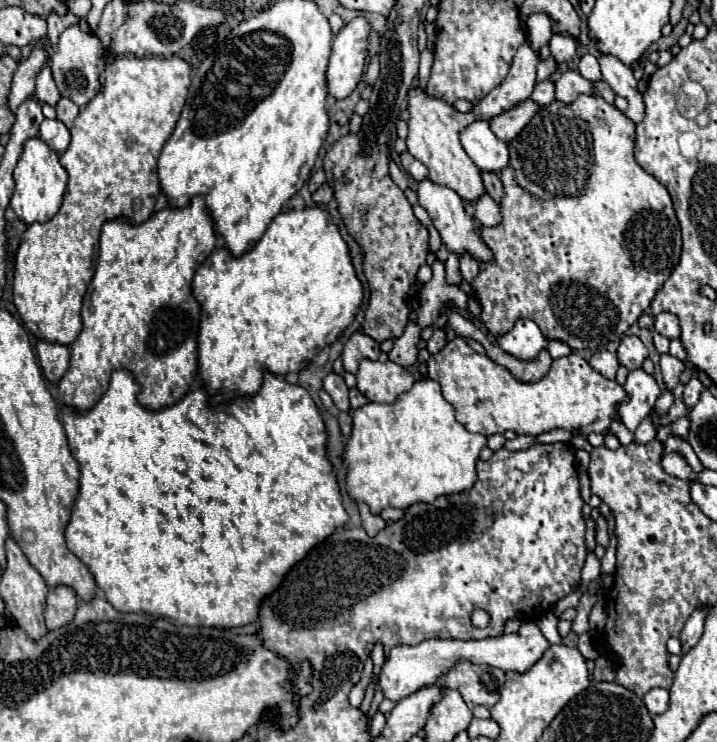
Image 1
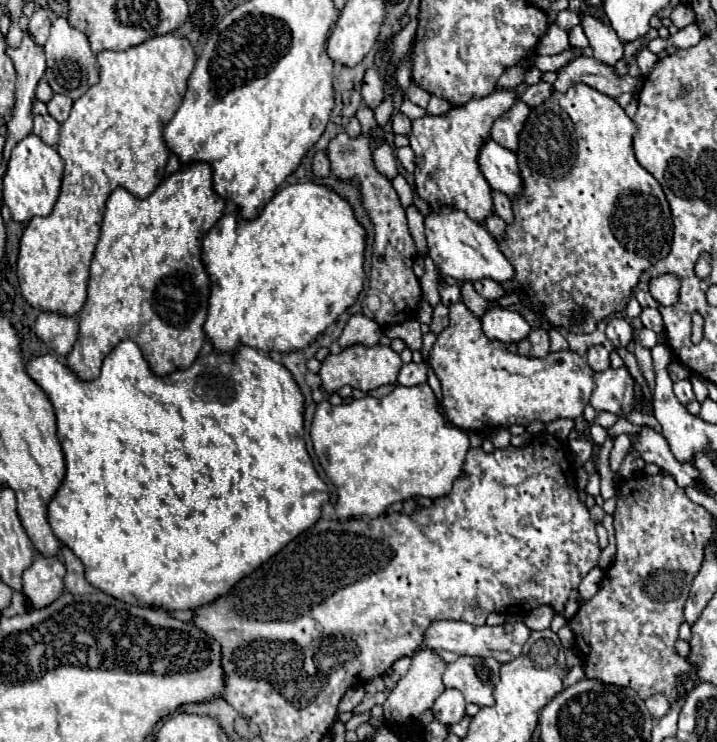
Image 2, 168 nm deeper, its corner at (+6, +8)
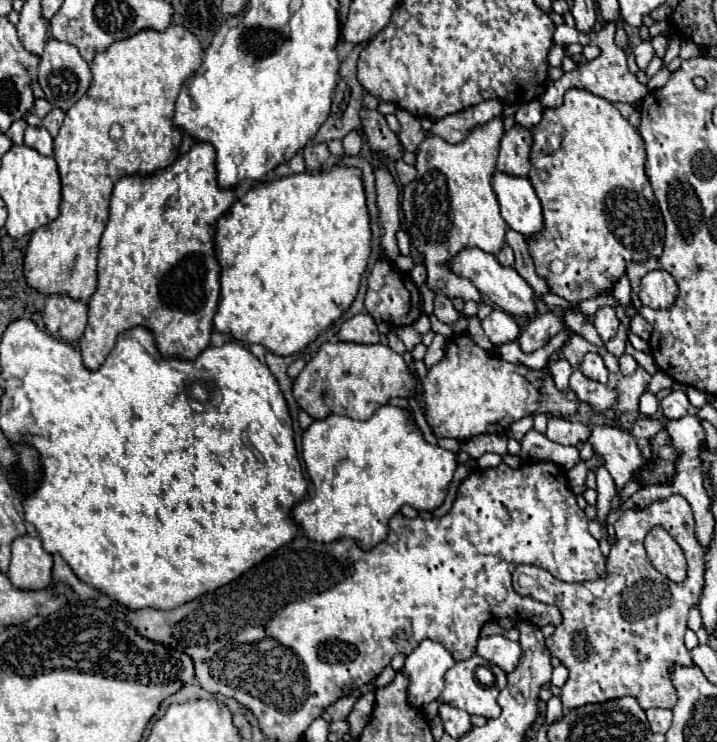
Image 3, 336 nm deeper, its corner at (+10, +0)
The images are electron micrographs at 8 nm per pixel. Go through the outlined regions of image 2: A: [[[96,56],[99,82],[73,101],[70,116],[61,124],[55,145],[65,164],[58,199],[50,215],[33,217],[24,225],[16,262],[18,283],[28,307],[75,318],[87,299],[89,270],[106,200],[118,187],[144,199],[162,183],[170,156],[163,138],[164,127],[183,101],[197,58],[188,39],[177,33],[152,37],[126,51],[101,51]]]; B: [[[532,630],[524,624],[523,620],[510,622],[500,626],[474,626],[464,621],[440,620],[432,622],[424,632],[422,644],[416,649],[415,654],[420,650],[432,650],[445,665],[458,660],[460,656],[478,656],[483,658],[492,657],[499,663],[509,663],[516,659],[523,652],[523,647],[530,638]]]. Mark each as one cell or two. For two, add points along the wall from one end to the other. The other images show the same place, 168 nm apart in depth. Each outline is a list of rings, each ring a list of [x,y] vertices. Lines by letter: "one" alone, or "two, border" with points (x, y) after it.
A: one
B: one

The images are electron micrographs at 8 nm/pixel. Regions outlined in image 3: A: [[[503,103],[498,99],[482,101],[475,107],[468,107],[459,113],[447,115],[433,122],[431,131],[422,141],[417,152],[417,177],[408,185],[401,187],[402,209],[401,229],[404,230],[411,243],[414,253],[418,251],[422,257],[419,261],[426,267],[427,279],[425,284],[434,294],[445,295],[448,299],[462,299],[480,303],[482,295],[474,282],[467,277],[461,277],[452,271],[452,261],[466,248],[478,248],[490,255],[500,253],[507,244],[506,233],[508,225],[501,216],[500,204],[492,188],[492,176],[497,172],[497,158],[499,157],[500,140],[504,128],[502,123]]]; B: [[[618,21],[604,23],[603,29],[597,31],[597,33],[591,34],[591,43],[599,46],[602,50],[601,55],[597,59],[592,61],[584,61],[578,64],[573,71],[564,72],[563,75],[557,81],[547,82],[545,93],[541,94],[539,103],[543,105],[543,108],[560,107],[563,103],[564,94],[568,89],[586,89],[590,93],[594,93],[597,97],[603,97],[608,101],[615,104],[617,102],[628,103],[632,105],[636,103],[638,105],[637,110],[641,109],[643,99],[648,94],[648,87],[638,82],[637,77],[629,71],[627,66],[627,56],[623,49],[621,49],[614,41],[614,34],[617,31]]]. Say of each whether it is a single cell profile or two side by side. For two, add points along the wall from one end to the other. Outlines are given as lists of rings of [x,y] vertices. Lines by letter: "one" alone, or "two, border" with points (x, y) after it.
A: two, border (500, 118), (493, 117), (477, 125), (463, 141), (457, 143), (449, 143), (428, 133)
B: one

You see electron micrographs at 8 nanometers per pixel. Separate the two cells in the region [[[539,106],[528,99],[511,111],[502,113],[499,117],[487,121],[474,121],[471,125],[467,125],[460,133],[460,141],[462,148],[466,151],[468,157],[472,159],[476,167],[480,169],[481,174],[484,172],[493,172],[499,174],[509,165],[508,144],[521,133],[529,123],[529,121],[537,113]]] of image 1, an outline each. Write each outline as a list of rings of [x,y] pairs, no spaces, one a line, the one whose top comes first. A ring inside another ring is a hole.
[[[528,99],[511,111],[506,111],[499,117],[490,120],[490,129],[498,139],[510,144],[525,129],[534,114],[537,113],[538,108],[539,106],[534,101]]]
[[[474,121],[471,125],[467,125],[460,133],[460,141],[462,148],[466,151],[468,157],[472,159],[476,167],[480,169],[481,174],[484,172],[493,172],[499,174],[509,165],[508,144],[502,141],[492,133],[490,124],[487,121]]]

